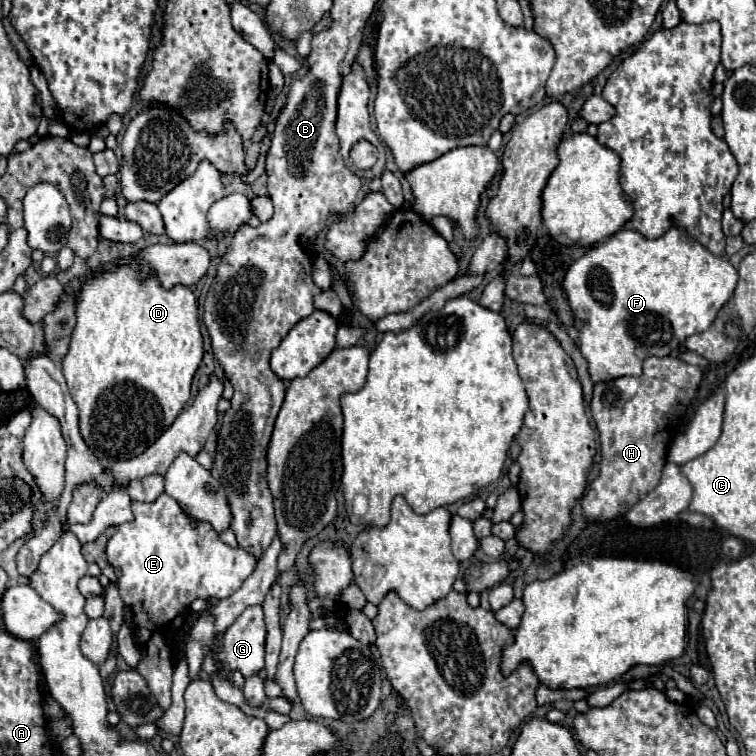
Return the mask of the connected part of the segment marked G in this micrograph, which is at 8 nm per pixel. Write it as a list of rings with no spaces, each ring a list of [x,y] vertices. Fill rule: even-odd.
[[[250,606],[246,608],[234,624],[230,624],[222,634],[222,648],[218,654],[212,654],[216,672],[220,678],[232,682],[232,672],[242,672],[244,678],[260,672],[264,668],[264,640],[266,640],[266,624],[262,618],[262,606]]]

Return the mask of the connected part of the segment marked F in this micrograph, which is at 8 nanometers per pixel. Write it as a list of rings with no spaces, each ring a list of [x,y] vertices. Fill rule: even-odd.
[[[674,226],[664,236],[648,240],[634,230],[618,230],[606,242],[590,248],[578,258],[564,276],[562,288],[568,296],[574,326],[580,336],[580,352],[588,362],[592,382],[608,382],[620,376],[640,376],[640,370],[632,370],[634,362],[640,364],[648,356],[668,356],[692,334],[704,332],[714,322],[718,310],[734,294],[738,282],[736,268],[720,256],[710,254],[702,244],[686,234],[686,230]]]

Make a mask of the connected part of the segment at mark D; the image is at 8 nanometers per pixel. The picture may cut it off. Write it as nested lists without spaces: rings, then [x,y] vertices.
[[[120,266],[120,268],[106,270],[98,278],[88,278],[88,282],[82,286],[82,290],[78,294],[76,316],[78,316],[78,322],[76,322],[76,328],[72,332],[70,350],[68,350],[66,358],[62,360],[62,372],[64,372],[66,384],[68,384],[70,396],[74,398],[74,402],[78,406],[80,434],[82,434],[84,442],[88,444],[88,448],[92,450],[92,454],[104,466],[108,466],[110,462],[116,462],[116,460],[134,458],[134,456],[142,454],[150,444],[154,444],[170,428],[170,422],[174,422],[174,418],[182,412],[184,404],[190,400],[190,384],[192,384],[192,378],[194,378],[194,374],[196,374],[196,370],[198,370],[198,366],[202,362],[202,334],[200,334],[196,298],[190,292],[190,288],[186,288],[186,286],[174,286],[172,290],[162,290],[162,286],[158,284],[156,278],[140,280],[136,276],[134,266]]]

